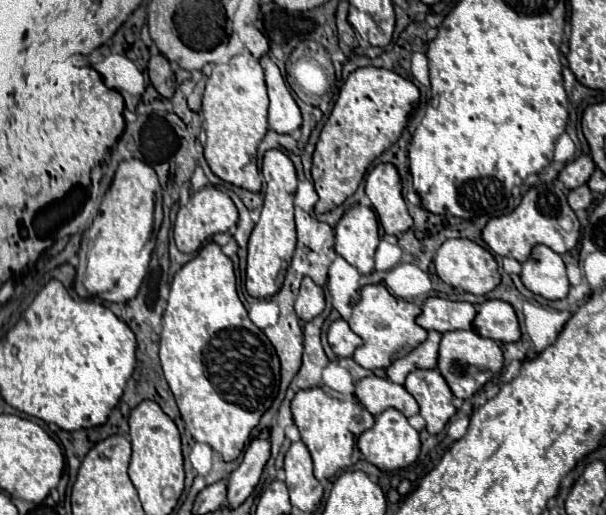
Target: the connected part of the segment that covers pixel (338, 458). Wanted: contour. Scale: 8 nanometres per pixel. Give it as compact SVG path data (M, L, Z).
M322 385L298 391L290 407L294 415L294 425L298 427L302 441L312 455L314 475L320 481L334 477L338 471L354 465L360 459L356 439L362 431L374 425L374 417L362 407L362 403L354 395L344 395Z

